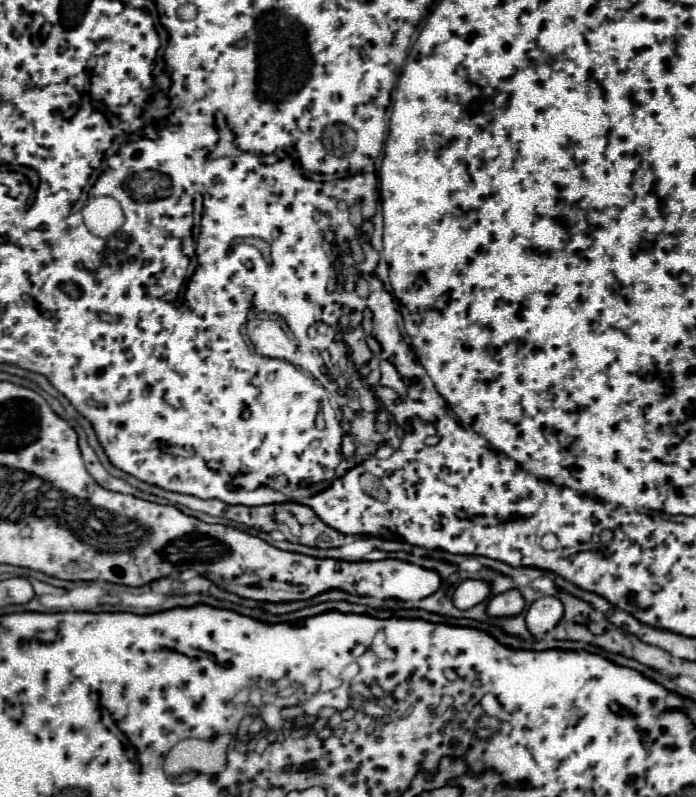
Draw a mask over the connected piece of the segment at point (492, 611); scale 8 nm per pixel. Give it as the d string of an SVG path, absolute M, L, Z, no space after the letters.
M509 589L501 595L495 595L489 599L487 611L493 617L511 617L511 615L519 615L525 609L525 599L517 589Z

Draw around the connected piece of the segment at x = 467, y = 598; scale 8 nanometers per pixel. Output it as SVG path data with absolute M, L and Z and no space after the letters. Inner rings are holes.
M465 579L461 581L459 589L453 595L453 603L459 609L469 609L485 599L489 599L491 595L491 583L483 581L483 579Z

